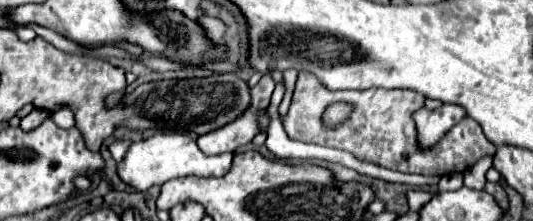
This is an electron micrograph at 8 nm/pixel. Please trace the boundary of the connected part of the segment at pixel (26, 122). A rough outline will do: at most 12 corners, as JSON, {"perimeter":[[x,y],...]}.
{"perimeter":[[34,108],[21,119],[20,128],[31,131],[38,127],[48,111]]}

